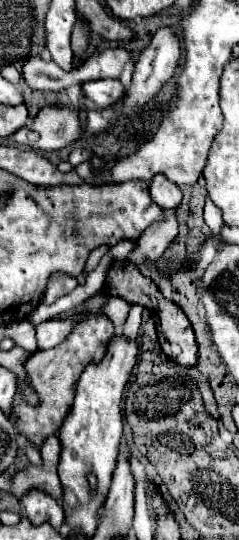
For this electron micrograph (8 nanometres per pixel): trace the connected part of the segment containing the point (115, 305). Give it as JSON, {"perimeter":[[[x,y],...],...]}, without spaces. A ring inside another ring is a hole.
{"perimeter":[[[111,298],[105,306],[105,312],[107,316],[113,320],[115,324],[115,332],[123,332],[123,324],[129,316],[129,310],[131,310],[131,304],[127,300],[121,300],[121,298]]]}

